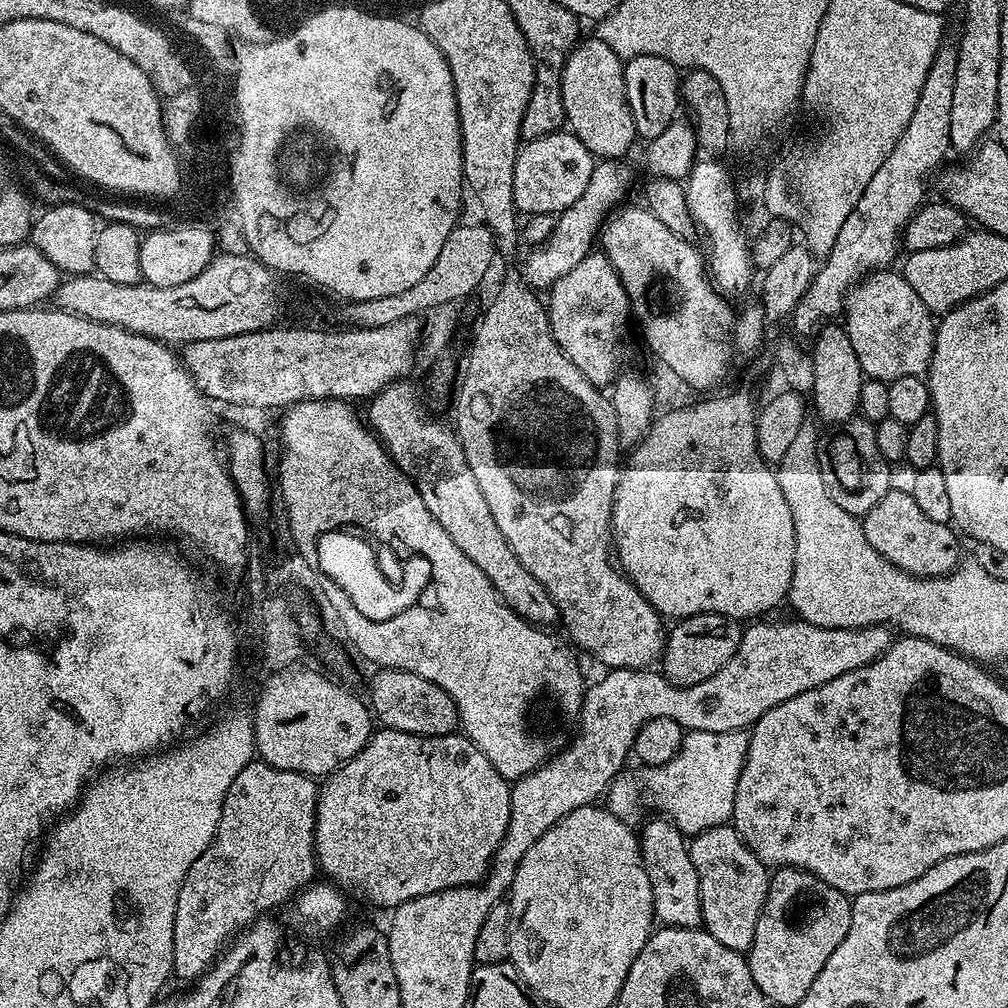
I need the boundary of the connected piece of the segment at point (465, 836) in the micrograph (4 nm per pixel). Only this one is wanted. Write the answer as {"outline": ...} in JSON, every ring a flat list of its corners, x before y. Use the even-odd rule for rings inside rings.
{"outline":[[381,727,379,730,373,731,372,736,368,739,367,746,359,752,354,758,350,758,344,765,337,768,319,785,318,795,316,797,316,862,321,873,325,872,327,879,331,881,335,887,343,890,345,893,353,892,356,896,361,896,364,900,369,900,372,904,377,904,380,908,397,908,399,909,408,900,419,900,428,898,428,895,438,894,447,888,462,888,479,884,484,877,488,875,488,869,492,862,492,855,498,850,498,846,502,842,502,838,506,834,506,826,510,822,510,798,512,790,509,781,505,780,502,774,498,774,498,770,494,770,492,763,486,758,486,754,482,750,478,750,478,746,472,743,467,736,463,734,453,734,451,736,415,736,409,732,399,732,393,728]]}

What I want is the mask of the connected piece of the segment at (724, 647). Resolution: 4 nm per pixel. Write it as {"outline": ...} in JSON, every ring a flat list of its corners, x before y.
{"outline":[[703,612,697,616,683,617,673,623,667,633,662,653,662,675,674,686,689,688,698,686,698,682,706,682,706,678,714,678,740,645,741,625,730,616,719,616,713,612]]}

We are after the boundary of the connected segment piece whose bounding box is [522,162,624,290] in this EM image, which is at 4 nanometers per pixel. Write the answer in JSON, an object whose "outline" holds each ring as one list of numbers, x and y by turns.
{"outline":[[600,162,595,165,582,196,564,212,559,213,548,240,542,247,533,247,530,251,532,253,525,258,522,280,531,289,551,288,558,278,562,278,562,274,578,266,578,262,582,262,582,258,586,258,593,251,592,243,609,219,608,208,615,209,615,204,624,196,624,176,612,164,615,163]]}

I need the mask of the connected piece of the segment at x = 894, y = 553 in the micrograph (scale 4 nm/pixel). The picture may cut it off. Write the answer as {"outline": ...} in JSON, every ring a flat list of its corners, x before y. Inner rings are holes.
{"outline":[[888,491,882,502,862,517,866,542,870,542,870,546,895,568,901,568,911,576,947,576,962,560,957,533,948,524,930,522,930,518,922,514,918,502,914,502,911,491,896,491]]}

